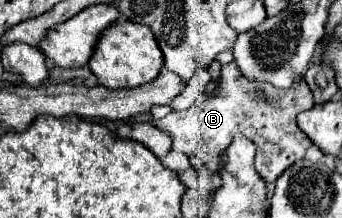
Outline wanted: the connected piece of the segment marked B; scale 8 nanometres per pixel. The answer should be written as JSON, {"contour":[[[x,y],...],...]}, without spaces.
{"contour":[[[231,62],[231,64],[225,64],[223,68],[221,68],[221,74],[219,74],[219,78],[217,80],[211,80],[211,82],[217,82],[217,94],[215,96],[209,96],[207,92],[203,92],[187,110],[183,110],[183,112],[171,112],[171,114],[167,114],[165,118],[161,118],[161,120],[157,120],[157,128],[163,128],[165,132],[169,132],[171,134],[171,140],[173,140],[173,150],[179,150],[179,152],[185,152],[185,154],[193,154],[193,156],[197,156],[205,166],[209,166],[213,172],[217,172],[217,166],[219,166],[219,156],[225,152],[225,148],[231,144],[231,140],[233,140],[233,136],[235,134],[245,134],[255,146],[257,146],[257,156],[255,156],[255,170],[261,174],[261,178],[267,182],[267,184],[273,184],[291,164],[295,164],[297,160],[301,160],[303,156],[305,156],[305,150],[311,146],[311,140],[305,136],[305,132],[301,130],[301,128],[297,128],[297,114],[299,112],[303,112],[303,110],[307,110],[307,108],[311,108],[315,102],[313,102],[313,94],[311,94],[311,90],[309,90],[309,86],[305,84],[305,80],[303,78],[297,78],[289,88],[285,88],[285,90],[281,90],[281,88],[275,88],[275,86],[271,86],[271,84],[267,84],[267,82],[255,82],[255,80],[247,80],[245,76],[243,76],[243,72],[239,70],[239,66],[235,64],[235,62]]]}

